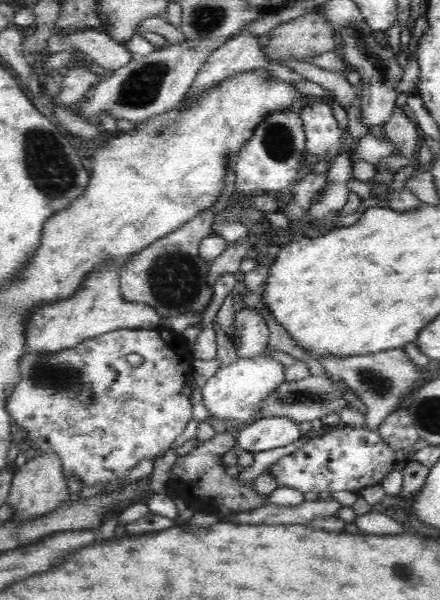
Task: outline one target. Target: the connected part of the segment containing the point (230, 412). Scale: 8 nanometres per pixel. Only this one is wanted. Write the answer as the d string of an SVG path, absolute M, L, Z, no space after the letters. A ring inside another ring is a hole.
M270 353L258 356L239 357L235 362L220 366L202 387L203 400L207 410L221 420L247 421L256 411L261 400L271 395L284 382L286 369Z

